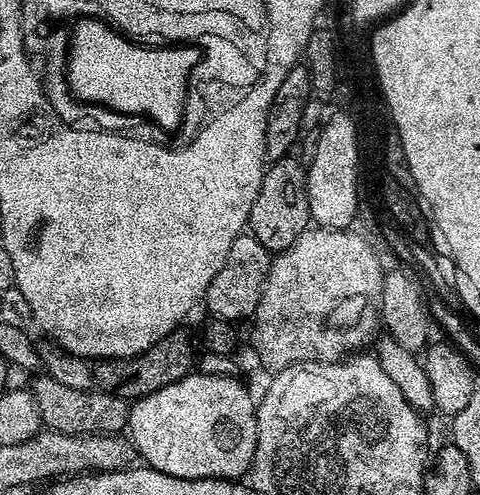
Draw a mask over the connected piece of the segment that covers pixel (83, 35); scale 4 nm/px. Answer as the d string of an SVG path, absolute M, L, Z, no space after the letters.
M74 22L69 37L67 55L69 60L64 60L63 74L68 80L69 90L77 101L82 104L97 104L120 113L125 117L142 115L141 119L148 121L154 128L162 132L176 132L181 126L181 91L186 91L185 71L189 67L195 69L193 59L199 61L192 51L133 51L129 43L121 43L117 35L111 33L113 28L93 22Z

